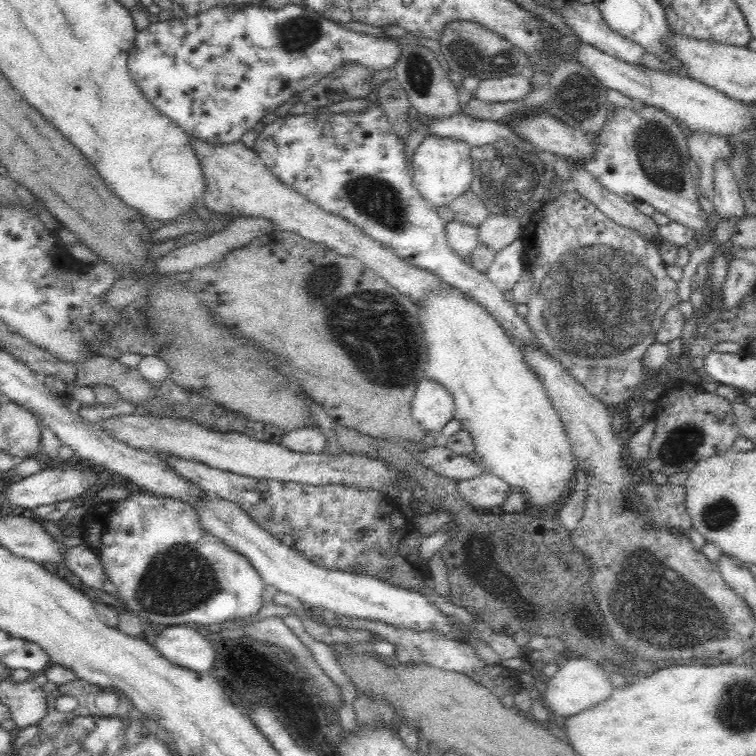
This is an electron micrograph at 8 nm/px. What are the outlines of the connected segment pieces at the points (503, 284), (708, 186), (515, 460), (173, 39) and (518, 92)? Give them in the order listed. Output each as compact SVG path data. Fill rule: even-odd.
M517 238L501 251L496 251L495 259L486 275L502 293L512 290L514 284L520 280L520 275L526 268L524 250L526 248L523 246L523 241Z
M688 131L687 148L692 160L700 168L697 189L709 200L713 196L713 165L716 160L729 160L733 156L733 146L728 139L714 133Z
M452 285L431 291L417 304L418 320L428 350L425 378L441 384L452 395L455 402L453 418L472 435L474 455L480 458L486 470L504 479L508 485L520 488L531 509L558 508L573 486L576 464L566 431L558 411L548 399L542 379L532 371L516 340L486 311L484 305L477 304Z
M285 4L283 7L271 9L262 8L258 5L226 5L209 8L206 12L196 14L196 16L188 16L187 18L174 17L173 20L166 22L151 23L146 30L137 32L134 45L128 56L127 67L130 77L136 82L136 86L142 92L144 98L150 101L160 113L166 115L172 122L182 128L186 135L188 135L188 138L196 137L196 139L202 139L209 144L220 145L240 141L241 136L247 130L252 129L266 114L274 112L274 109L278 108L281 104L291 102L294 95L304 92L306 88L310 88L314 84L318 84L320 80L326 78L330 72L336 68L340 68L340 66L360 64L361 66L372 68L376 72L388 69L389 67L395 68L402 48L404 46L398 45L393 41L393 38L385 37L384 39L378 39L371 35L345 30L332 20L324 18L324 16L320 16L312 10L308 10L306 6ZM275 78L282 78L283 84L282 88L272 96L268 90L270 90L270 82Z
M527 75L506 76L498 79L483 79L476 95L482 102L508 102L523 100L533 90L532 78Z

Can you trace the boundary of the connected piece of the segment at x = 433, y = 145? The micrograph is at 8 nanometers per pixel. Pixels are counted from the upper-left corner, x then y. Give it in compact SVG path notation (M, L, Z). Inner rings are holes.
M425 135L414 152L412 169L413 183L418 192L436 207L450 204L457 196L471 188L473 167L470 157L471 146L463 140L442 136Z

